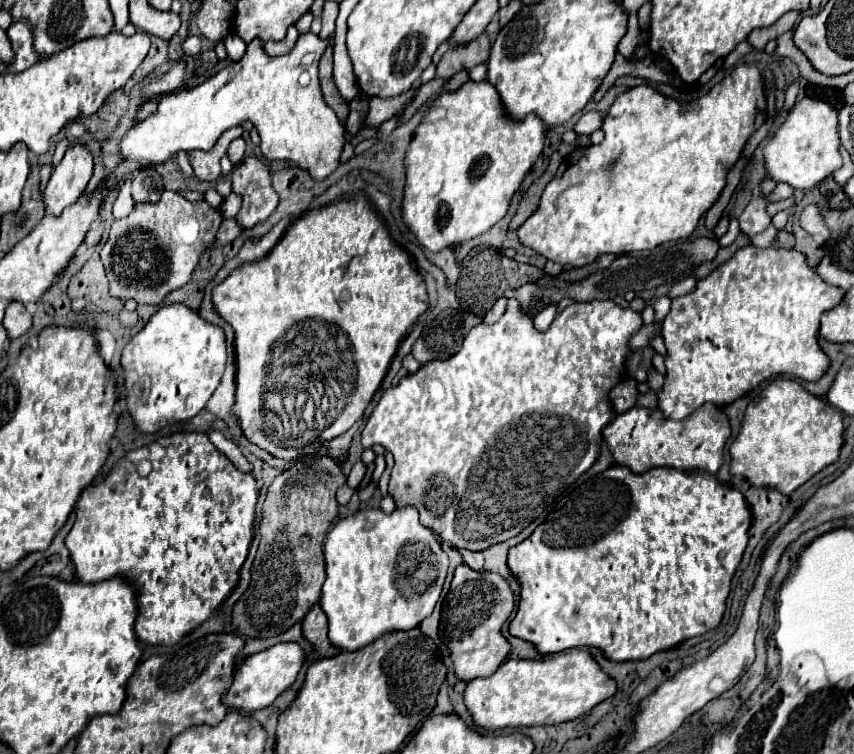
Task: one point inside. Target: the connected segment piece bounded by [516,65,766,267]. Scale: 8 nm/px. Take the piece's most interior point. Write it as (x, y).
(661, 166)

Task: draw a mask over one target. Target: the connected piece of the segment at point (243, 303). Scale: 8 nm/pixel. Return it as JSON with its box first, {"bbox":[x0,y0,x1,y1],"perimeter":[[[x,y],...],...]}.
{"bbox":[212,195,428,461],"perimeter":[[[356,195],[352,199],[340,199],[326,207],[312,209],[306,215],[302,215],[300,219],[296,219],[290,225],[290,231],[286,229],[284,237],[274,245],[274,249],[266,257],[236,267],[222,283],[218,283],[212,289],[212,305],[214,305],[216,313],[226,323],[232,325],[232,329],[236,333],[236,337],[234,337],[236,399],[230,409],[232,415],[236,417],[238,425],[244,431],[244,437],[250,443],[258,445],[260,449],[268,451],[270,455],[274,455],[278,459],[294,461],[304,455],[316,455],[326,441],[332,441],[334,437],[346,433],[350,425],[354,425],[358,419],[362,419],[364,409],[368,407],[368,403],[372,401],[384,375],[388,373],[390,361],[392,361],[400,341],[408,335],[414,321],[428,309],[428,295],[426,295],[424,279],[412,265],[410,255],[390,239],[386,225],[374,215],[374,209],[368,203],[368,199],[364,195]]]}

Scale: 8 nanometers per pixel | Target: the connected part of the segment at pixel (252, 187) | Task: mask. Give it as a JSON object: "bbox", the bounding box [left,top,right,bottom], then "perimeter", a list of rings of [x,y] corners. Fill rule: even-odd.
{"bbox":[232,157,278,229],"perimeter":[[[244,157],[232,171],[232,193],[242,195],[236,221],[250,229],[266,221],[278,207],[278,193],[272,189],[272,175],[258,157]]]}

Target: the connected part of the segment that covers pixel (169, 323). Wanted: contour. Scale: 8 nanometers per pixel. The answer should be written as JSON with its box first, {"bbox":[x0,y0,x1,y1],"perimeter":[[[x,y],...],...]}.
{"bbox":[122,305,226,433],"perimeter":[[[186,305],[158,309],[144,329],[122,351],[126,407],[138,433],[156,433],[172,423],[198,415],[216,387],[226,365],[226,339],[218,325],[204,321]]]}

